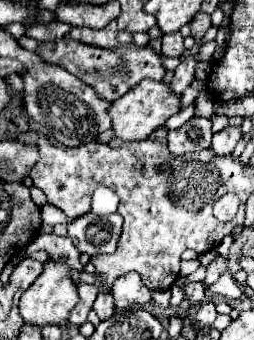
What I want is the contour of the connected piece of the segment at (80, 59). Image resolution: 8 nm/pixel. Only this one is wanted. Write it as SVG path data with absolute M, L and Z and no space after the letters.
M62 37L58 41L40 43L36 53L42 57L42 61L60 65L68 73L74 73L80 81L90 85L106 101L120 99L124 93L128 93L132 87L136 87L146 77L160 81L166 73L162 65L162 57L150 45L138 47L134 43L128 43L128 45L118 45L114 49L102 49L102 47L92 47L92 45L74 41L70 37Z

